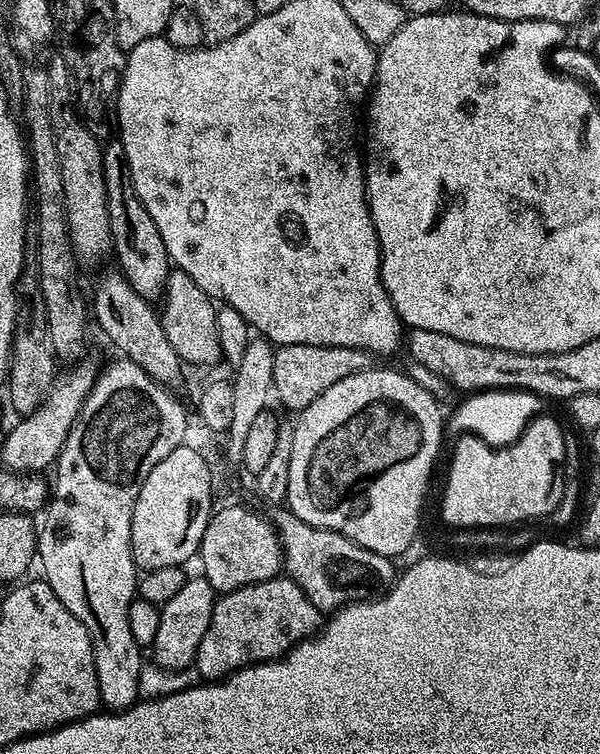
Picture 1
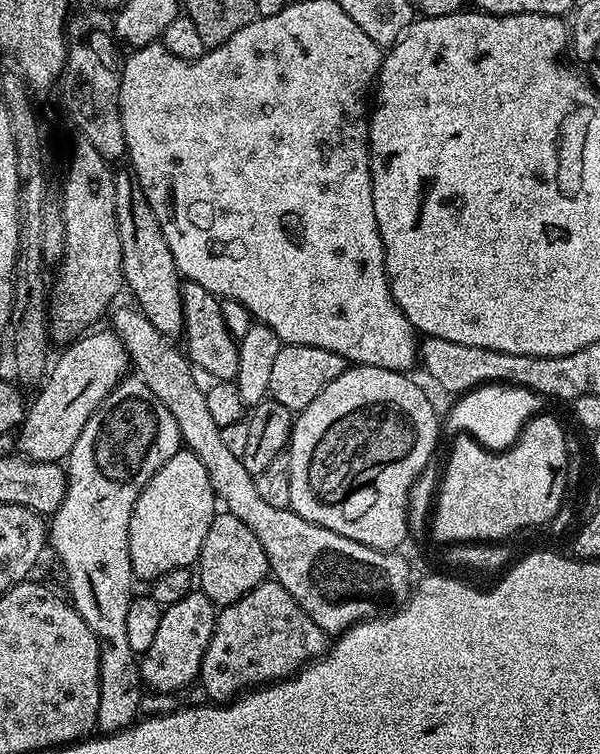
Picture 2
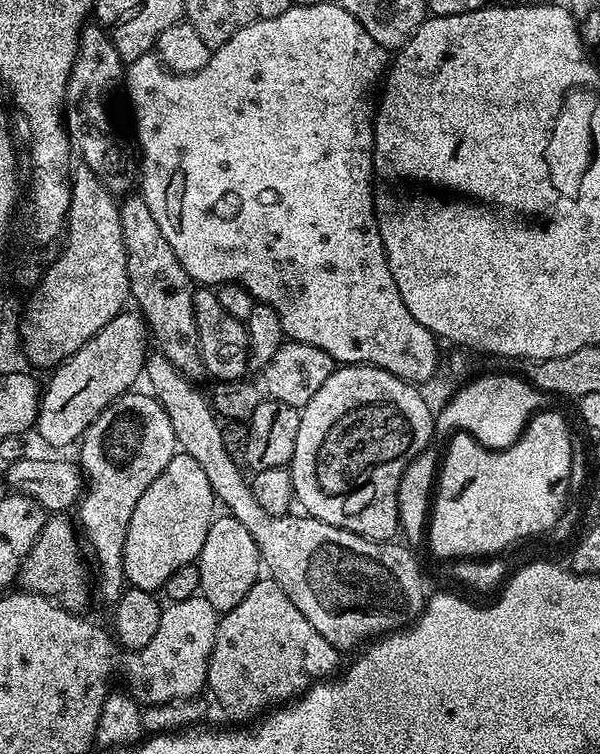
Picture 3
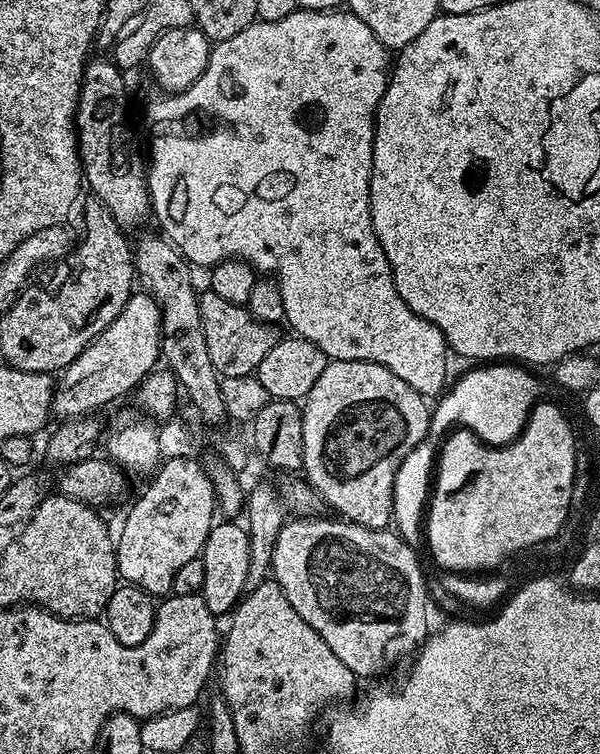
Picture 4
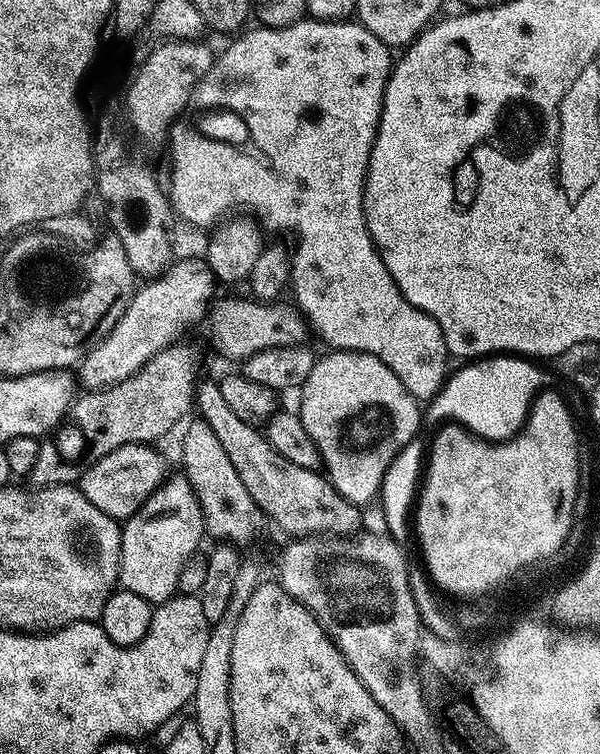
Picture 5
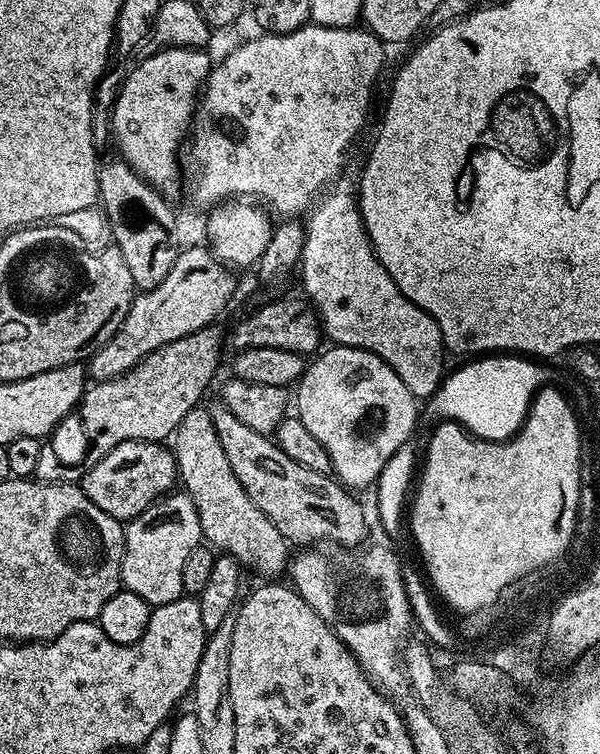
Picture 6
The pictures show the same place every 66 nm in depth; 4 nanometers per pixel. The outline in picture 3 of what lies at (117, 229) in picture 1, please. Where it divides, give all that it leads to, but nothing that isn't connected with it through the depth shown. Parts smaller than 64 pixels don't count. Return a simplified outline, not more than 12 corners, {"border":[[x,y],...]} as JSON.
{"border":[[143,195],[119,201],[128,290],[155,347],[205,375],[194,282]]}

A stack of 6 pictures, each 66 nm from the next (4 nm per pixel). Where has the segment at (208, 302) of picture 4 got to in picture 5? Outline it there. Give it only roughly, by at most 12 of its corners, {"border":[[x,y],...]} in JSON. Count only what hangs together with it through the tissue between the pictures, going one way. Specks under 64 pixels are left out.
{"border":[[228,296],[207,313],[213,346],[243,362],[305,343],[291,303]]}

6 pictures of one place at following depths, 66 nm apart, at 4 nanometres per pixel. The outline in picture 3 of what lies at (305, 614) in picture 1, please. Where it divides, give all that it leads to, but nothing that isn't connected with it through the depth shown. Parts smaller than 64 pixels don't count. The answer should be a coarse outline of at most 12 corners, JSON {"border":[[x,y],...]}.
{"border":[[276,580],[220,616],[206,688],[248,722],[341,667]]}

